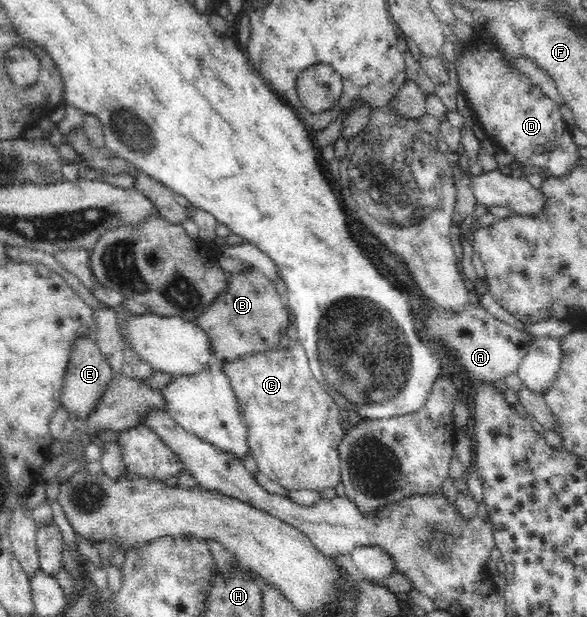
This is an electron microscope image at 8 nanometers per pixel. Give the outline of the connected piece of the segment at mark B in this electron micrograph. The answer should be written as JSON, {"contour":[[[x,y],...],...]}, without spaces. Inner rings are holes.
{"contour":[[[248,267],[243,273],[231,274],[226,291],[222,291],[194,321],[208,334],[215,360],[225,363],[276,348],[292,319],[292,313],[282,304],[274,282]]]}

